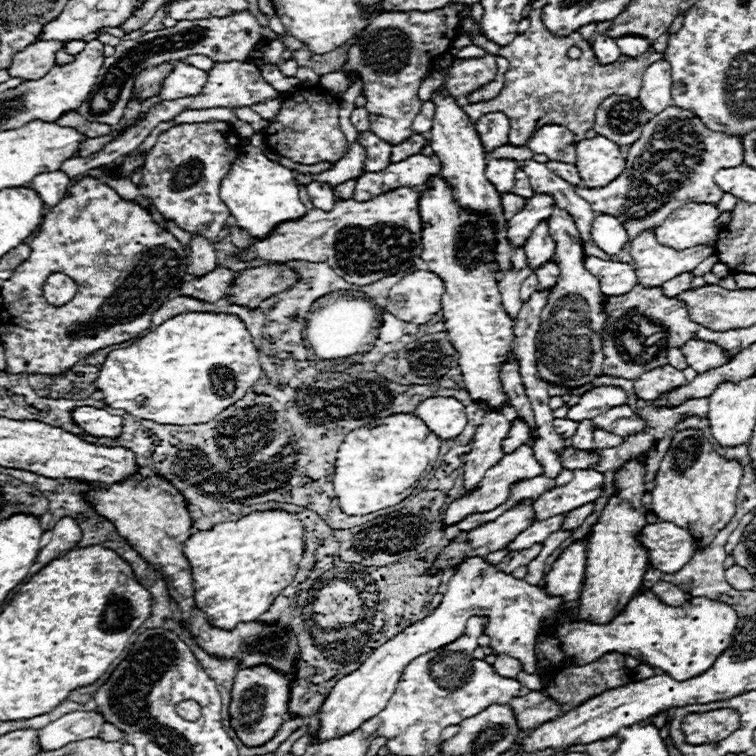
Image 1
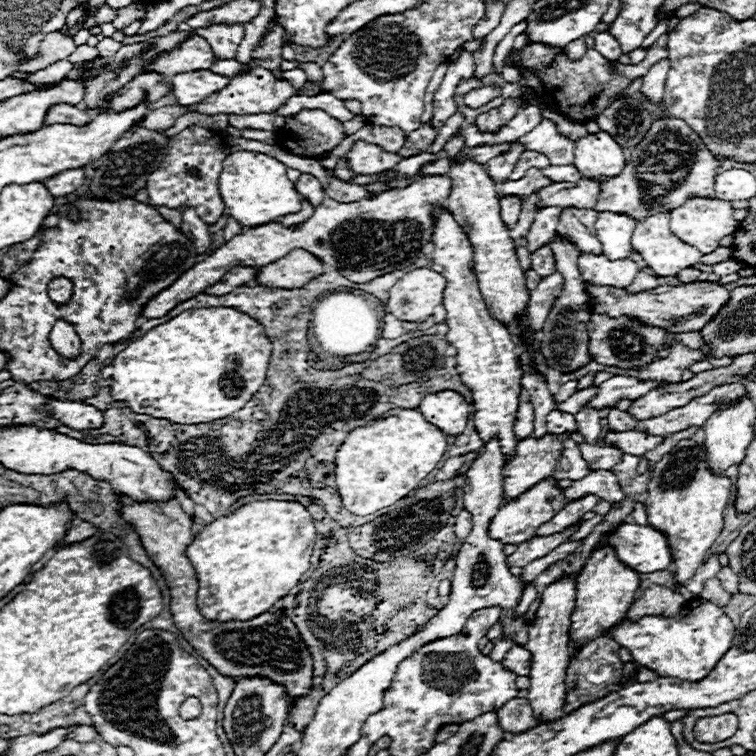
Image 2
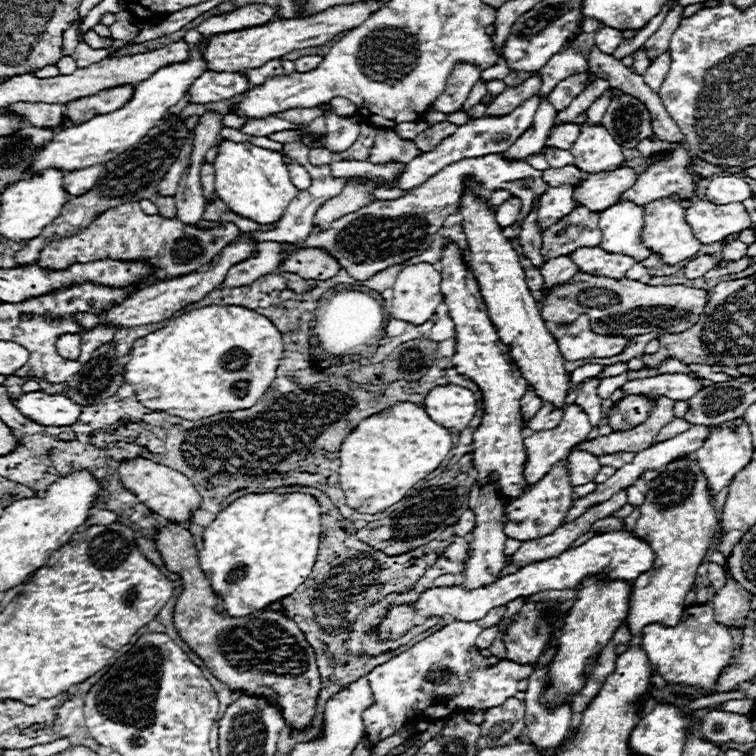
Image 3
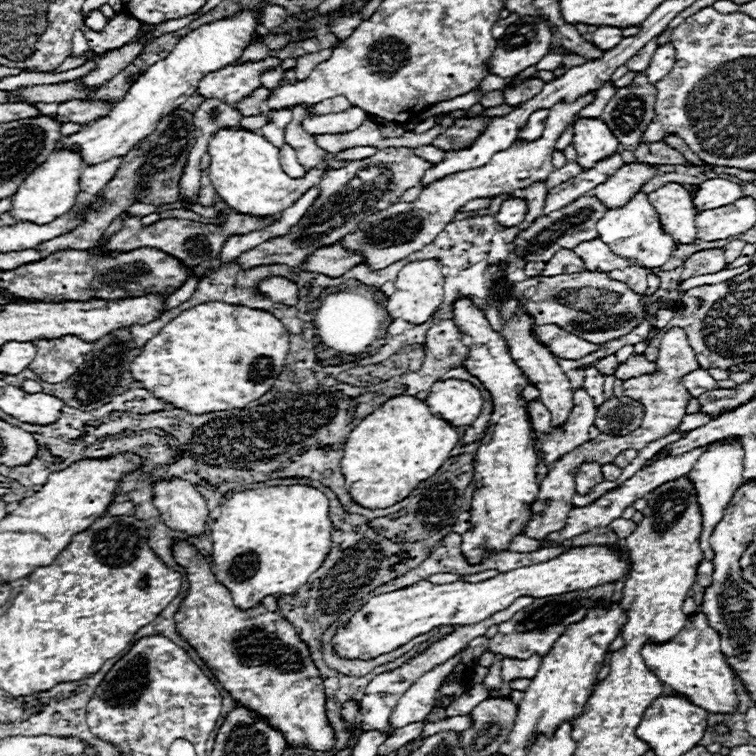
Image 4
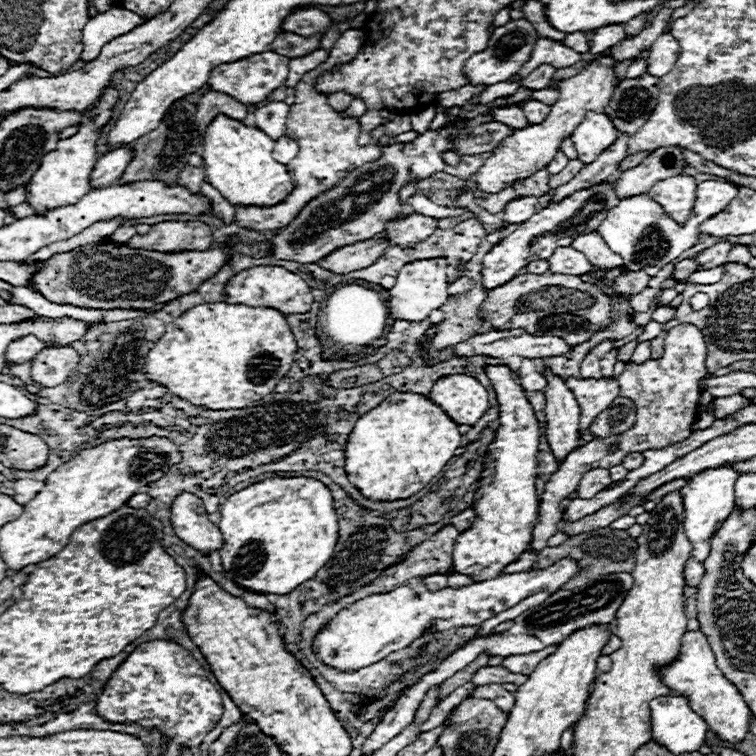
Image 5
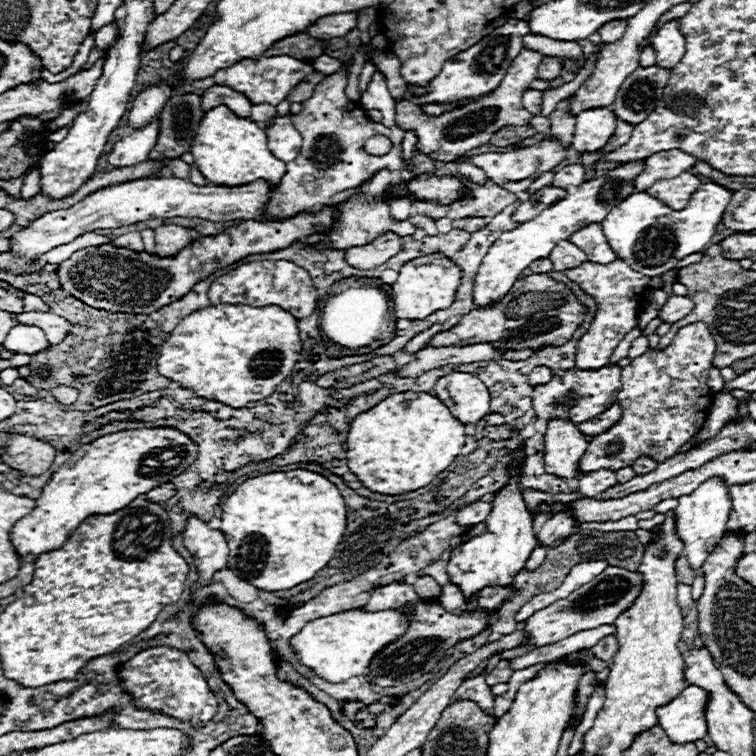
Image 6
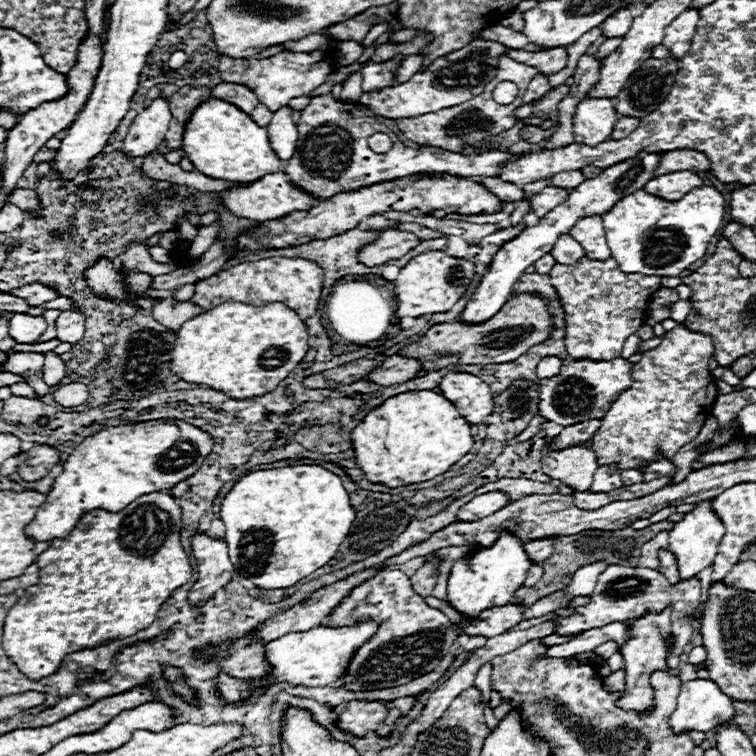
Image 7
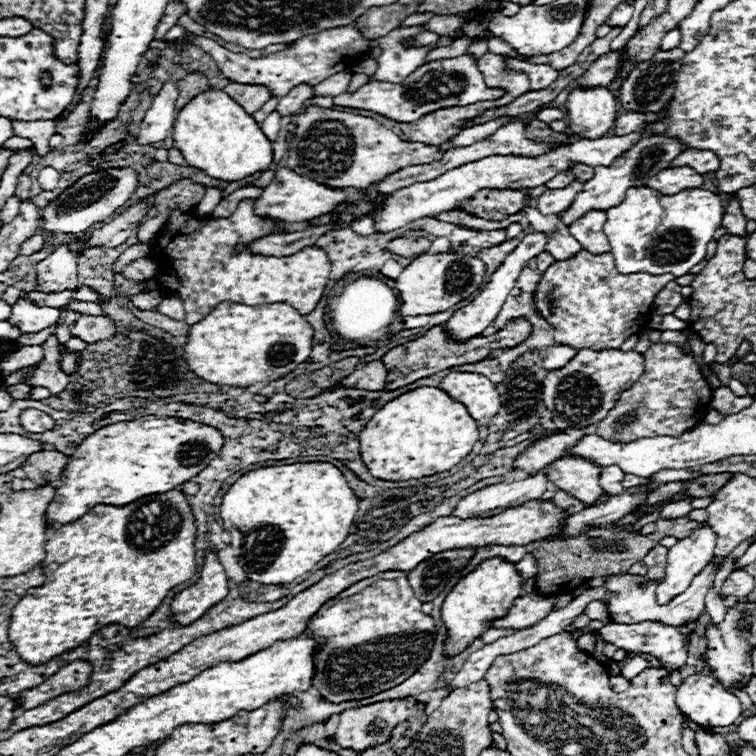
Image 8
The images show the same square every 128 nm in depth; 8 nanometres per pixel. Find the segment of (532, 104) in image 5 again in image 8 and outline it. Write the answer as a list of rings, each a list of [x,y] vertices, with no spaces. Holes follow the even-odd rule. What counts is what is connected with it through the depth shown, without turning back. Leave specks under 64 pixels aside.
[[[506,58],[508,66],[514,70],[524,70],[528,74],[530,80],[530,90],[544,90],[548,88],[556,78],[558,78],[558,70],[550,68],[550,66],[542,66],[542,64],[530,64],[530,62],[520,62],[514,58]]]

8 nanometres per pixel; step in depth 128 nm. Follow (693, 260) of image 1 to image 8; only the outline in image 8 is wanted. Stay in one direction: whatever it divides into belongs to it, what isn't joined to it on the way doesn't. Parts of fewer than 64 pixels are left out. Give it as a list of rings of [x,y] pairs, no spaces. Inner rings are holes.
[[[688,166],[660,170],[654,178],[646,182],[646,186],[650,186],[652,190],[660,190],[662,194],[678,194],[688,188],[700,188],[702,184],[704,184],[704,178]]]

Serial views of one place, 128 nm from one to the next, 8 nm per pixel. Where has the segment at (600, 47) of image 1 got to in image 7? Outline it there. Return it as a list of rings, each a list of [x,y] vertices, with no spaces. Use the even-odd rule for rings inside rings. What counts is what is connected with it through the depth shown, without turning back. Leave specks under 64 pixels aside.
[[[618,10],[618,14],[612,14],[610,18],[606,18],[606,22],[600,26],[600,30],[606,38],[620,38],[628,32],[632,18],[634,16],[630,14],[630,10]]]

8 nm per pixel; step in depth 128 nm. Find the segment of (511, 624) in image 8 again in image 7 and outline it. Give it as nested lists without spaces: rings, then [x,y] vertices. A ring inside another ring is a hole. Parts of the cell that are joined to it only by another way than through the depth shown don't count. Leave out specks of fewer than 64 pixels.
[[[382,570],[372,580],[356,586],[342,604],[338,604],[330,616],[330,626],[352,626],[364,620],[376,620],[380,624],[378,636],[374,636],[366,646],[358,648],[350,662],[346,678],[340,680],[348,690],[380,690],[408,684],[410,680],[432,672],[446,654],[446,648],[458,640],[460,634],[466,636],[494,636],[510,630],[522,620],[524,606],[496,606],[484,610],[472,620],[452,622],[446,614],[430,608],[422,596],[412,590],[410,578],[400,570]]]

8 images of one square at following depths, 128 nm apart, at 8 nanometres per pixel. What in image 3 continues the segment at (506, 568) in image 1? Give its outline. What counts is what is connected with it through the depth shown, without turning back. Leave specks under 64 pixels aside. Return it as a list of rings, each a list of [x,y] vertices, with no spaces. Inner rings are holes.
[[[626,490],[614,494],[614,498],[592,506],[586,514],[582,514],[582,518],[578,518],[578,522],[568,522],[562,524],[558,530],[554,530],[548,536],[536,538],[536,540],[526,540],[522,542],[522,546],[512,554],[512,566],[514,568],[522,568],[530,562],[538,562],[538,560],[546,560],[550,556],[558,556],[562,552],[566,552],[570,548],[570,544],[582,536],[596,520],[600,518],[608,518],[612,512],[620,510],[624,504],[628,502],[626,498]]]

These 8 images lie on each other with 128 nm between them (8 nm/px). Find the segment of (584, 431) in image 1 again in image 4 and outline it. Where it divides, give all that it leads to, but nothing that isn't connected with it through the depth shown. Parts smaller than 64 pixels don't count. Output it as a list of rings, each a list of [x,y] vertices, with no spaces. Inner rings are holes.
[[[586,368],[586,378],[584,378],[584,384],[582,388],[590,394],[590,398],[594,400],[594,406],[602,406],[604,404],[604,376],[596,370],[596,368]]]

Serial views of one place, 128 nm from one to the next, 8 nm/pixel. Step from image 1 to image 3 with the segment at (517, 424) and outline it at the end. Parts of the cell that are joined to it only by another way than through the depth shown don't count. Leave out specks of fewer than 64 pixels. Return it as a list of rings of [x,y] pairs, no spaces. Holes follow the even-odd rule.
[[[528,390],[528,392],[524,394],[522,402],[520,402],[520,414],[522,414],[524,426],[528,424],[528,420],[530,420],[540,408],[542,408],[542,400],[540,400],[532,390]]]

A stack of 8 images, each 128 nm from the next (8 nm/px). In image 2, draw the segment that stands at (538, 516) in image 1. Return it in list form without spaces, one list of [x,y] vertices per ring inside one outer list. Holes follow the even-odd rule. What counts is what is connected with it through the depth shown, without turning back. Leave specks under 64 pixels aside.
[[[592,470],[584,478],[574,480],[572,486],[566,488],[562,494],[568,502],[580,500],[580,498],[590,496],[590,494],[604,498],[608,502],[618,502],[625,498],[622,490],[618,488],[616,474],[612,474],[610,470]]]

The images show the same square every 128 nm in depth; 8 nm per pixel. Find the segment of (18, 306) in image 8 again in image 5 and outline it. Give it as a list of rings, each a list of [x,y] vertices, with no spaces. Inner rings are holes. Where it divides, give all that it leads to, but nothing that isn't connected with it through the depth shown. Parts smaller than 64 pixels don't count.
[[[32,336],[20,338],[18,342],[12,342],[6,348],[6,364],[24,364],[24,362],[30,362],[42,350],[42,346],[46,346],[46,344],[40,342],[38,338],[32,338]]]

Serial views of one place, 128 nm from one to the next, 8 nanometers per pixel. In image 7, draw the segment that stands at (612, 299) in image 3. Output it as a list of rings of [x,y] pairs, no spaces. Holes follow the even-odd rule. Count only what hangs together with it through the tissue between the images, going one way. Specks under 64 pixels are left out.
[[[512,292],[506,306],[502,306],[502,310],[494,318],[480,324],[466,324],[466,322],[436,324],[426,332],[426,336],[402,348],[398,354],[422,358],[424,362],[422,374],[430,370],[440,370],[448,364],[502,364],[526,354],[538,342],[546,342],[552,332],[554,332],[554,316],[548,312],[546,300],[540,298],[538,294]]]

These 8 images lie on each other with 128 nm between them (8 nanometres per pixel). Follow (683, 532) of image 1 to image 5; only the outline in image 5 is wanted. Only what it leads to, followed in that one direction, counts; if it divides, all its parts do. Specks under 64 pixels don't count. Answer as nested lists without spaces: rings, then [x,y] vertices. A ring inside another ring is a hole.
[[[562,558],[544,570],[524,570],[516,574],[500,574],[492,580],[474,582],[462,588],[442,588],[430,592],[420,580],[416,586],[400,586],[386,594],[372,594],[358,600],[350,608],[338,612],[314,640],[316,656],[338,670],[360,670],[380,662],[390,652],[406,648],[424,634],[436,634],[458,626],[478,626],[480,622],[504,612],[536,592],[558,592],[568,580],[580,574],[580,564],[572,558]]]

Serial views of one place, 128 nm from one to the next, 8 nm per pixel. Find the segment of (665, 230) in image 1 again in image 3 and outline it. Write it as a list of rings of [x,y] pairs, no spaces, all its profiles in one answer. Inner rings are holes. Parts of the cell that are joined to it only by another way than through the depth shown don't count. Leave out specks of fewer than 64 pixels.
[[[696,200],[684,214],[694,238],[700,244],[720,242],[724,236],[748,230],[752,226],[750,214],[740,202],[718,206],[708,200]]]

